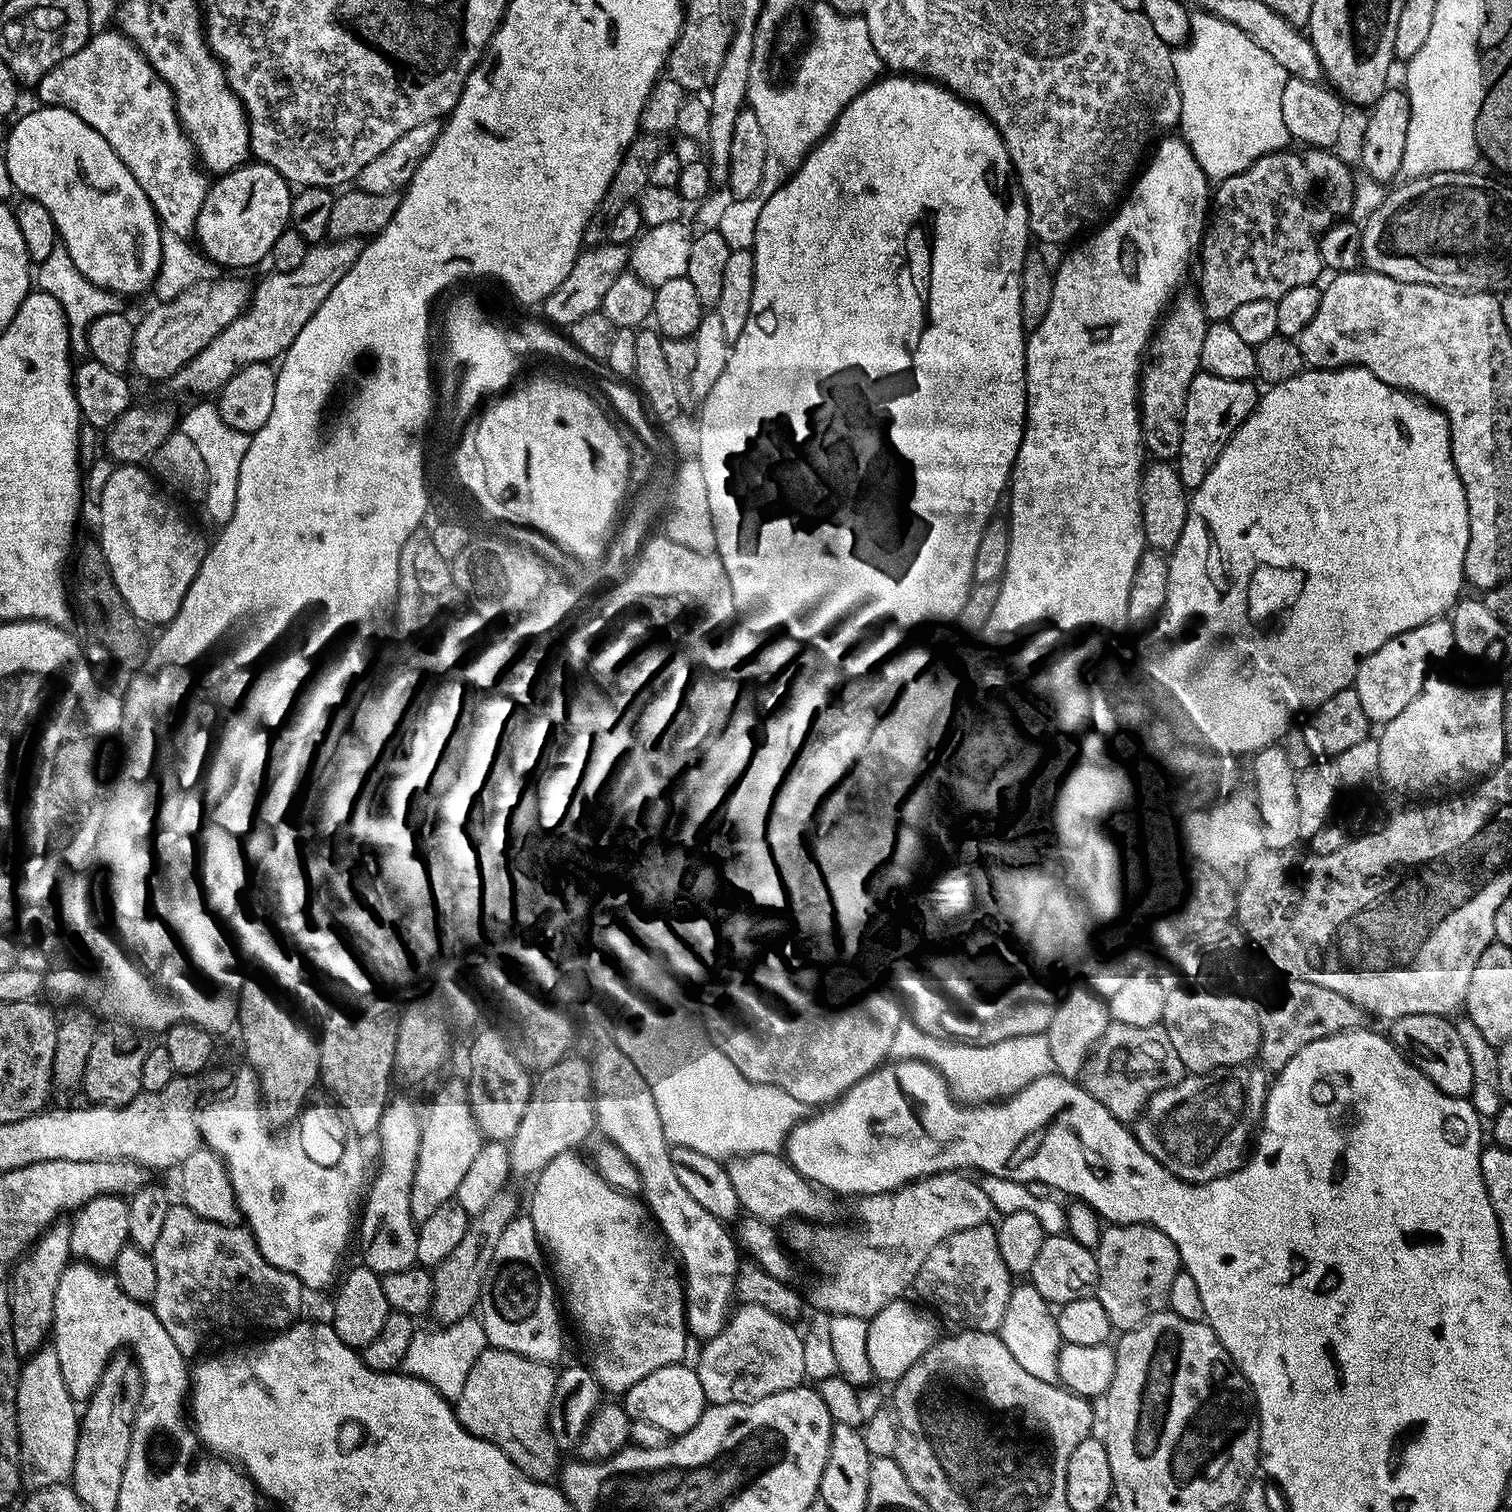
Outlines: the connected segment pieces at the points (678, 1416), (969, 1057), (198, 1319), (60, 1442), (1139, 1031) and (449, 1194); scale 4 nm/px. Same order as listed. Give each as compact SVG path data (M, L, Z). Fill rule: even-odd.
M681 1362L662 1366L654 1370L654 1374L646 1374L642 1382L634 1382L634 1386L630 1386L622 1396L622 1403L629 1418L633 1421L651 1422L672 1438L690 1431L698 1418L702 1418L706 1401L695 1367L688 1365L687 1368L686 1365L687 1363Z
M910 1018L901 1019L894 1042L890 1042L889 1057L893 1061L923 1060L932 1065L957 1101L965 1105L991 1104L1007 1100L1030 1082L1053 1071L1047 1035L1015 1036L993 1044L949 1042L926 1034Z
M176 1202L169 1207L162 1235L152 1247L150 1255L154 1270L158 1273L158 1290L154 1292L150 1307L156 1313L158 1322L166 1326L166 1334L174 1338L174 1346L178 1346L186 1358L192 1358L207 1342L208 1336L238 1323L243 1312L244 1320L250 1327L269 1328L272 1334L292 1327L301 1319L300 1311L304 1308L306 1295L304 1285L298 1278L294 1278L294 1274L278 1270L278 1266L266 1262L247 1227L203 1220L183 1202Z
M41 1346L20 1365L16 1387L16 1425L20 1435L20 1482L28 1490L71 1481L80 1437L77 1401L66 1390L55 1347Z
M1112 1022L1084 1063L1082 1086L1098 1098L1098 1102L1102 1102L1114 1118L1132 1122L1143 1112L1152 1095L1174 1086L1185 1075L1182 1058L1178 1058L1178 1050L1174 1050L1166 1030L1160 1024L1126 1026Z
M463 1079L448 1080L436 1092L432 1106L423 1119L418 1146L418 1162L414 1170L414 1186L410 1190L410 1214L417 1225L426 1222L448 1200L453 1199L466 1170L478 1158L482 1143L480 1127L470 1110L468 1086Z

